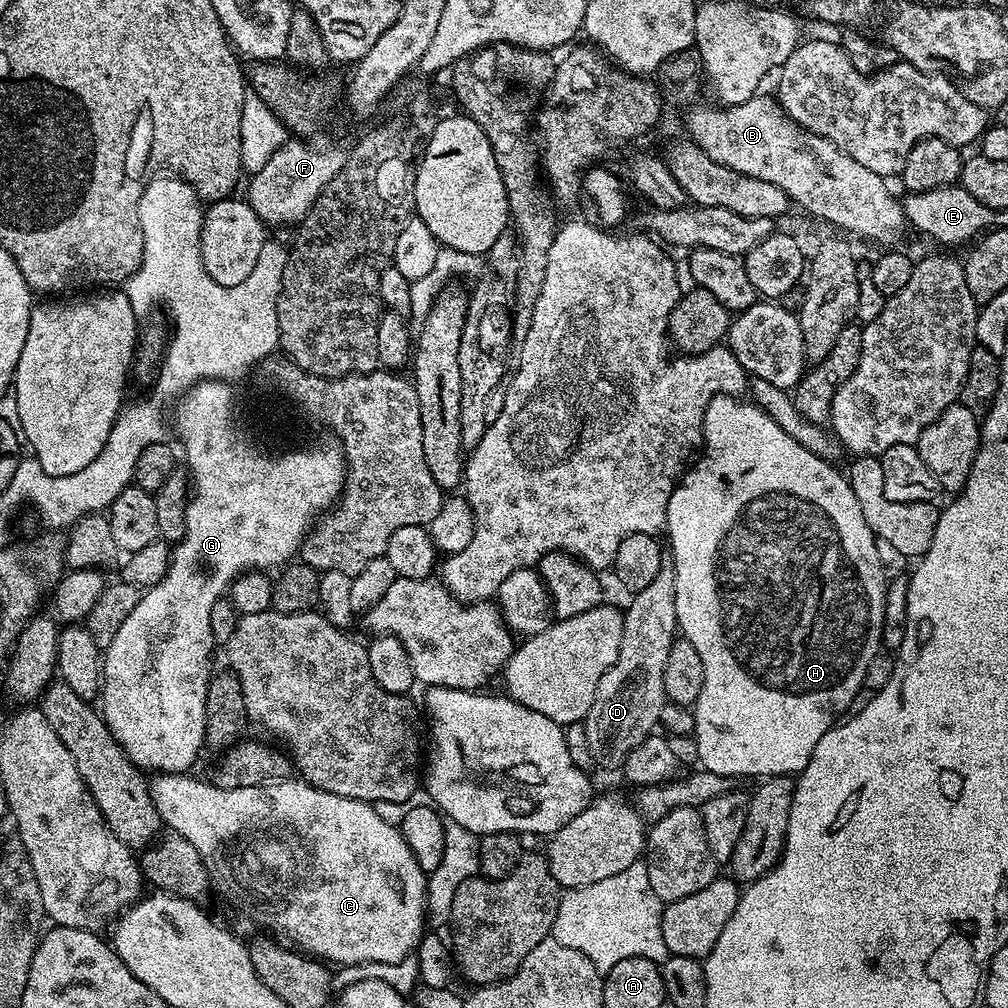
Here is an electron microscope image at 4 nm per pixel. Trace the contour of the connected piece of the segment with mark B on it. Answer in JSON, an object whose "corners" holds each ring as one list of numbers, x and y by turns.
{"corners":[[757,94,741,104,729,104,720,108,696,108,688,116,688,132,693,144,697,144,714,162,722,162,722,166,730,166,744,175,758,178,765,182,772,182,779,189,784,190,793,205,801,204,812,216,833,224,836,228,845,228,864,240,873,240,880,246,896,246,900,235,906,227,904,205,899,199,892,197,887,188,885,177,874,174,874,170,866,170,859,162,854,162,834,142,822,138,818,134,808,132,805,128,795,124,784,113,779,99,772,100,765,94]]}

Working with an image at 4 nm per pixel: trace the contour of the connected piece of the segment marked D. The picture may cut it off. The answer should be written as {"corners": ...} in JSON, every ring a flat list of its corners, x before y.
{"corners":[[664,559,660,564,658,574,654,574,654,582,646,586,646,590,638,590,631,597,628,608,623,609,624,629,622,630,621,646,618,648,618,658,598,680,594,692,594,700,590,710,583,718,586,730,586,742,590,742,590,754,597,765,604,768,619,769,624,759,646,737,657,731,662,714,662,706,666,702,664,694,664,671,666,658,670,654,670,646,678,638,676,622,676,607,674,606,674,566,671,559]]}

